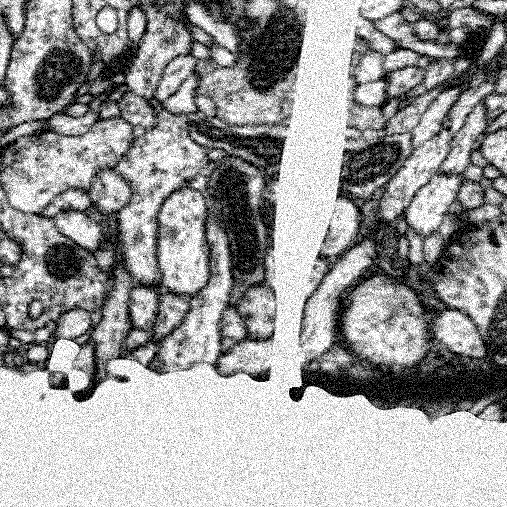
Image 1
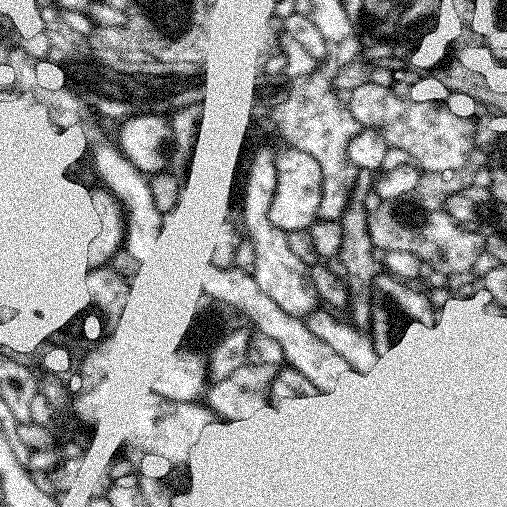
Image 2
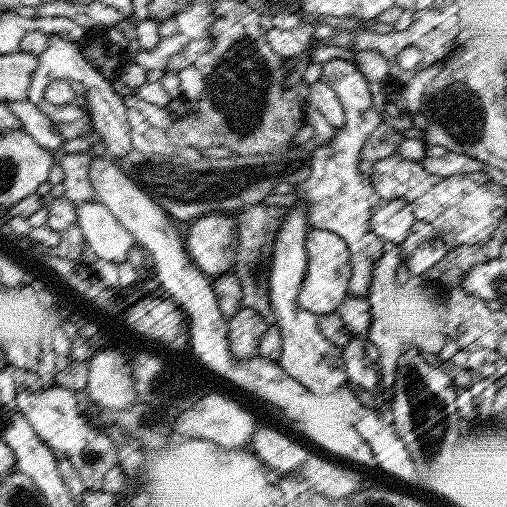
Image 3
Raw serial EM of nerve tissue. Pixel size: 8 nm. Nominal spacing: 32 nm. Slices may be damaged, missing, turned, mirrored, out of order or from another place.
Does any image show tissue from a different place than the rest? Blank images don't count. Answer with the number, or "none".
none

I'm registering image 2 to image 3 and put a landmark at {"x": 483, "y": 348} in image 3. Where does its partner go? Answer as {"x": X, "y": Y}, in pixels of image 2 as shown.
{"x": 462, "y": 270}

